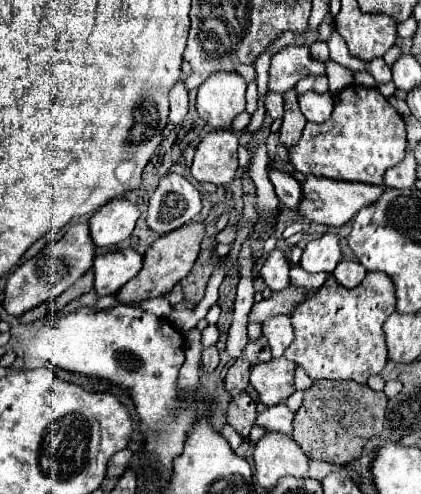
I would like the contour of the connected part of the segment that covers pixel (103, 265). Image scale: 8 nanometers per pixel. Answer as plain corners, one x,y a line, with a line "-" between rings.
132,248
114,250
96,256
92,268
96,274
96,292
100,296
108,296
116,294
130,278
134,278
140,272
142,256

